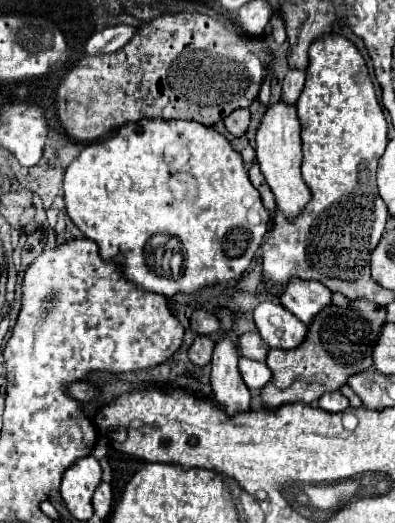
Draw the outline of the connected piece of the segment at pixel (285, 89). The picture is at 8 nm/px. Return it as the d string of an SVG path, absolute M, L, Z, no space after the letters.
M290 69L286 73L286 79L284 79L284 85L282 85L282 99L290 105L294 105L302 93L302 87L304 87L304 81L306 81L306 71L296 71L296 69Z

